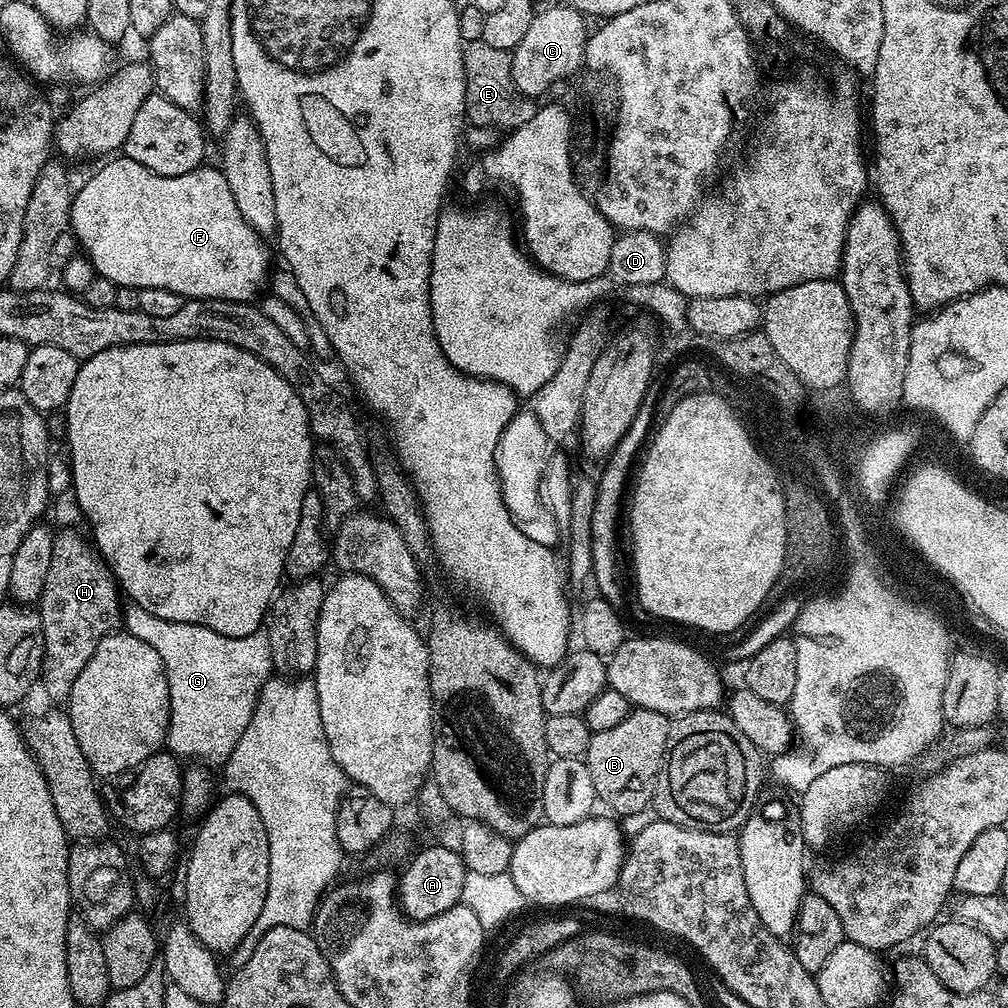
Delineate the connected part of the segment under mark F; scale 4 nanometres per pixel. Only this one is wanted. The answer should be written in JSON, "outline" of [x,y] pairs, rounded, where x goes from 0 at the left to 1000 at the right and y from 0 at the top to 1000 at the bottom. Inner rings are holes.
{"outline":[[[124,154],[103,162],[107,161],[80,187],[78,184],[71,195],[69,230],[84,246],[95,274],[103,274],[120,286],[161,284],[161,288],[173,288],[188,298],[255,297],[254,289],[266,274],[265,241],[240,216],[217,166],[199,165],[180,175],[158,175]]]}

